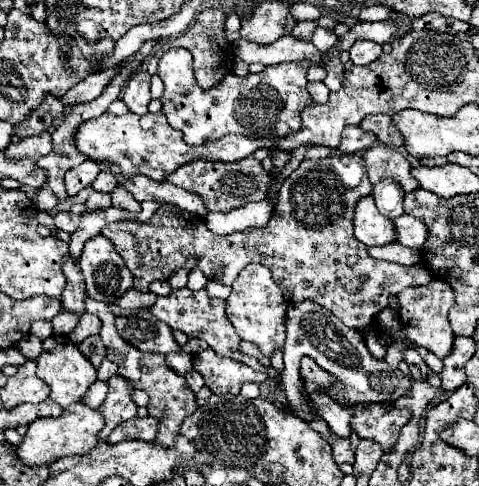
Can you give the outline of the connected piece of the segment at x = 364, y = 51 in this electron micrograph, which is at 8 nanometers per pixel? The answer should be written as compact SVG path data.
M356 41L356 45L350 47L350 61L354 65L368 65L376 61L382 55L382 47L374 41Z

